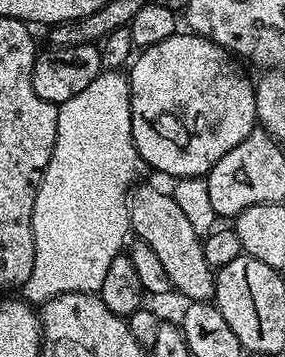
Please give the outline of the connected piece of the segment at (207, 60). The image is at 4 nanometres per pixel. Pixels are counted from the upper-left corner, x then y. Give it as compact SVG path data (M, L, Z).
M177 33L166 37L166 41L158 41L158 45L150 45L143 48L131 60L130 68L127 72L128 84L130 85L130 109L132 110L132 136L134 137L134 145L138 149L141 160L145 164L148 163L156 171L161 171L164 175L172 175L173 180L184 178L194 178L196 176L204 177L211 170L213 165L222 157L226 157L226 153L230 153L230 149L241 144L243 140L250 135L251 131L258 127L256 121L256 88L253 80L244 76L244 71L239 67L241 64L237 62L231 51L220 47L214 40L207 39L201 35L193 35L191 33Z

